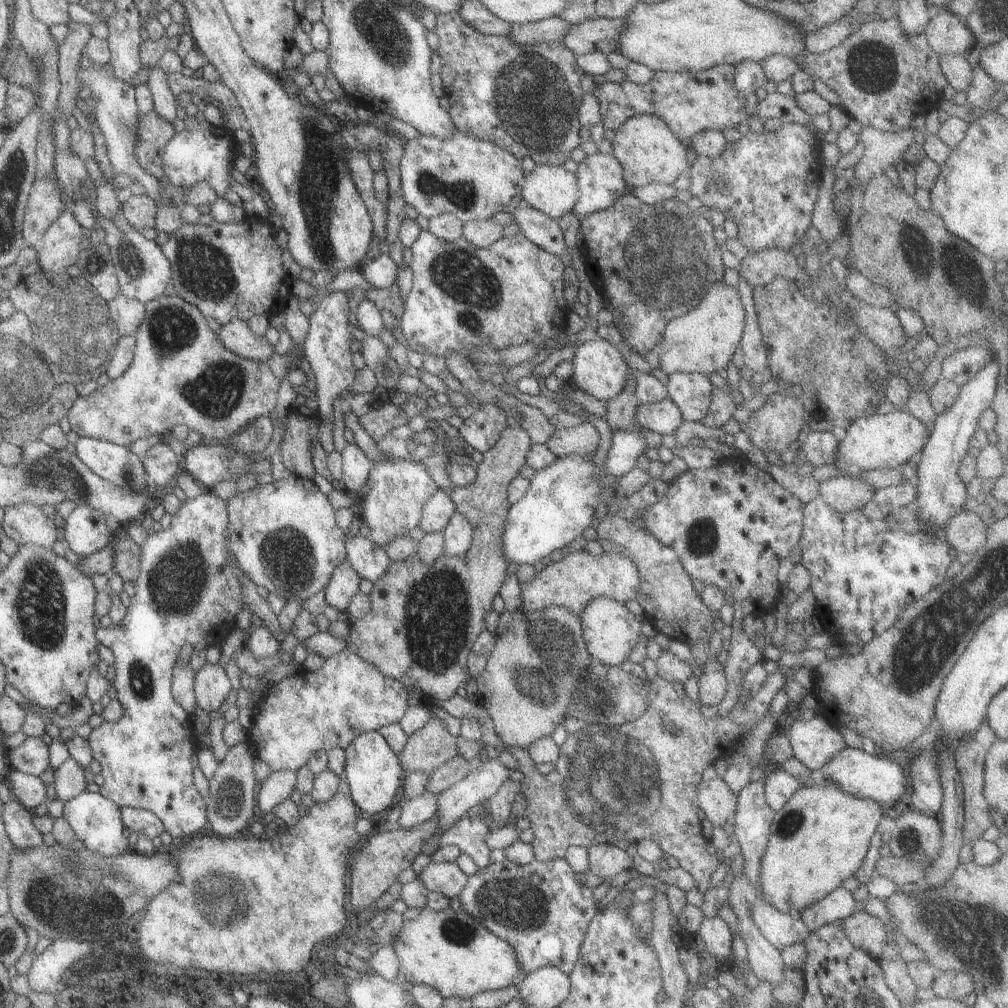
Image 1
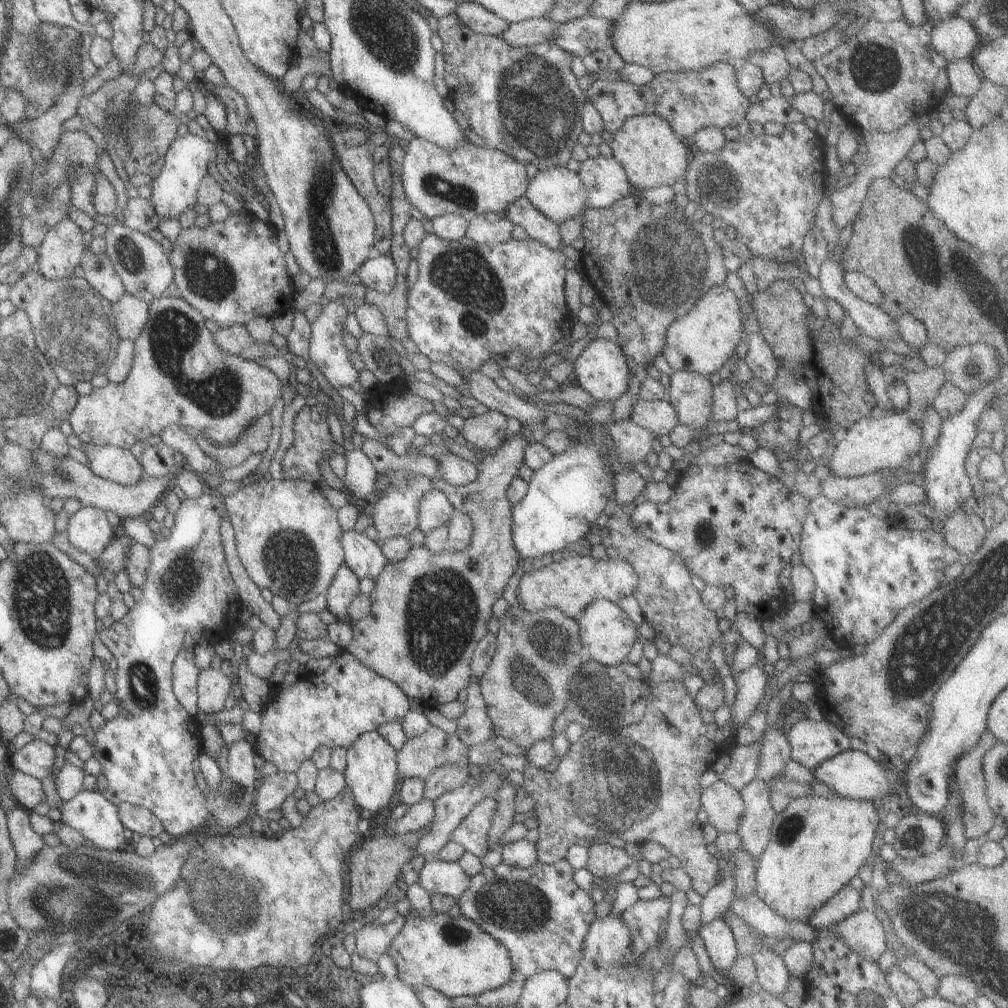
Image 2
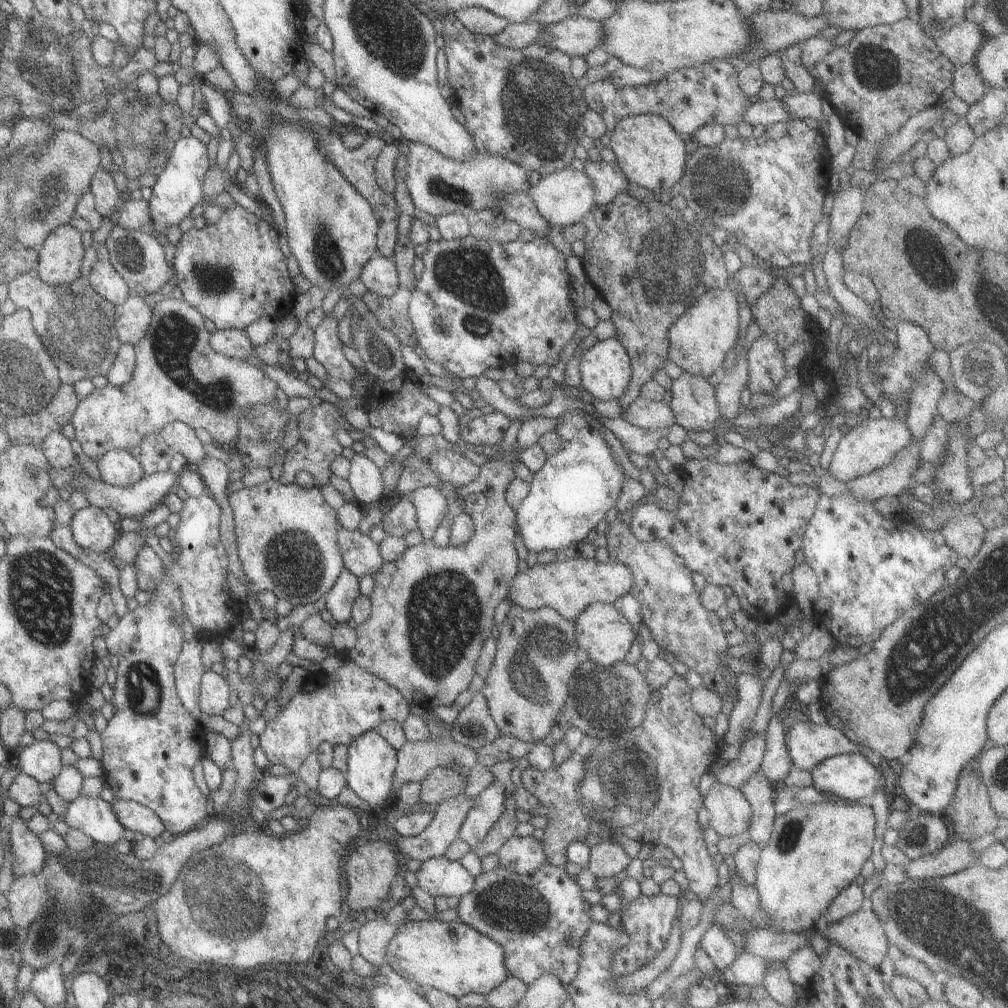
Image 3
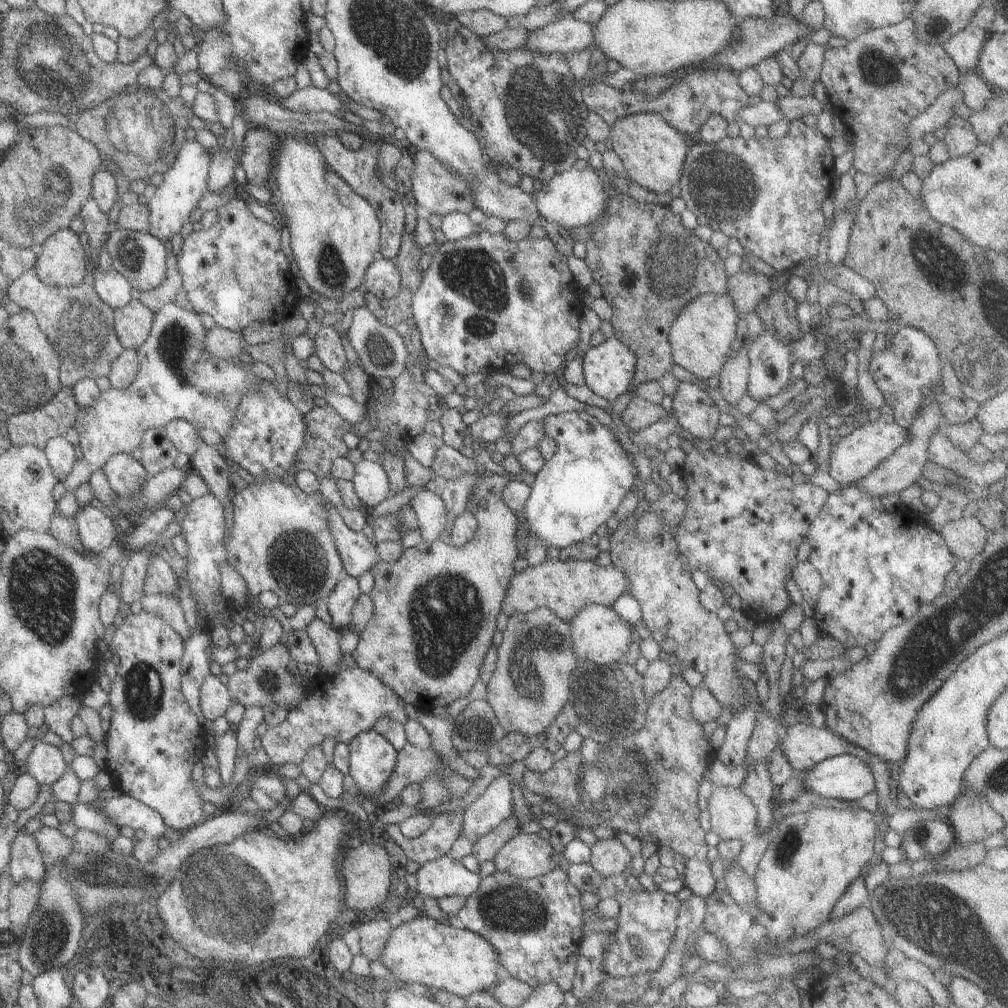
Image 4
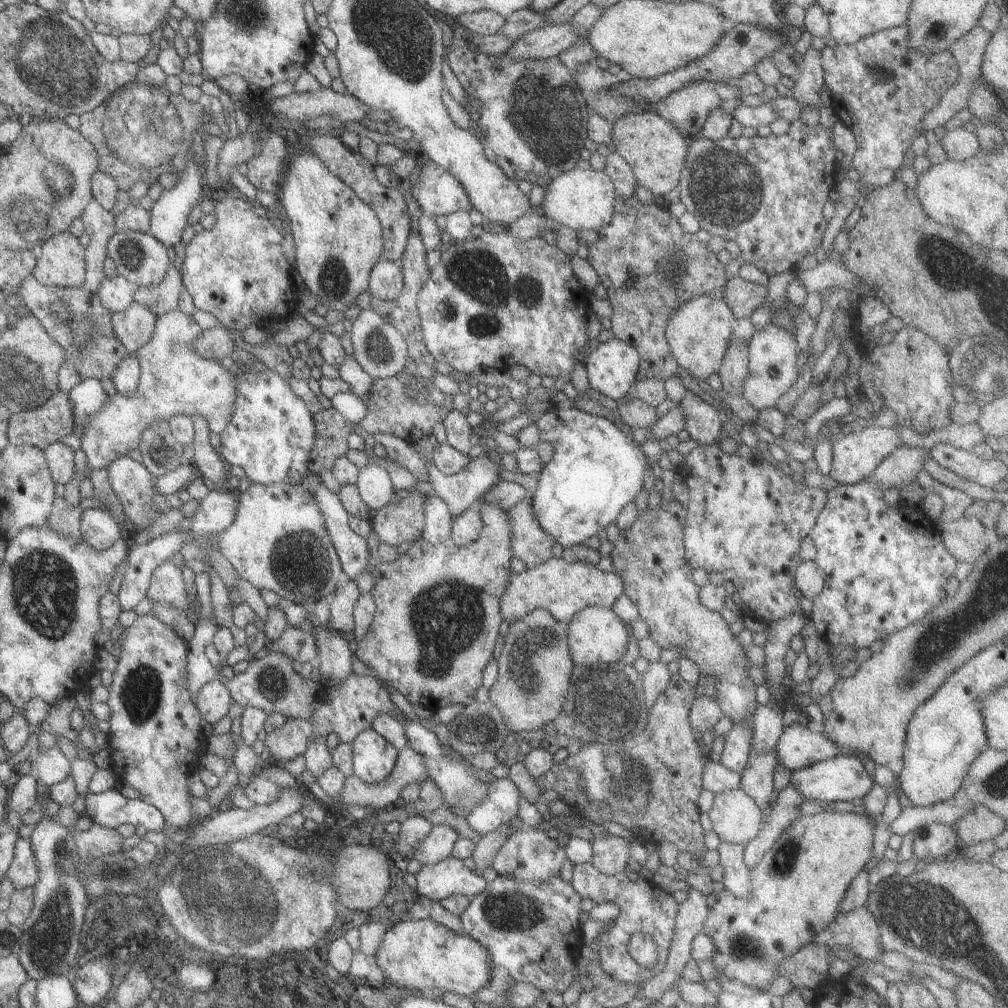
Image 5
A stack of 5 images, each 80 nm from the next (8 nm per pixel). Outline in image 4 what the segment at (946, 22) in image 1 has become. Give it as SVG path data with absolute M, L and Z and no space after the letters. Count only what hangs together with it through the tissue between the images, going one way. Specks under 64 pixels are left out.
M969 24L950 36L941 46L951 57L959 72L975 70L978 54L988 33L978 26Z

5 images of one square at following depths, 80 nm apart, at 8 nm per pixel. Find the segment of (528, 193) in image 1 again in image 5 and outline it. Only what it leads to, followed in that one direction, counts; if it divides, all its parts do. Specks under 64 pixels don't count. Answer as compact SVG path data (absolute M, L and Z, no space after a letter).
M575 166L554 176L544 188L541 208L544 215L559 226L566 226L575 231L579 229L598 231L612 219L616 196L613 183L604 170L594 171L591 168L584 170Z

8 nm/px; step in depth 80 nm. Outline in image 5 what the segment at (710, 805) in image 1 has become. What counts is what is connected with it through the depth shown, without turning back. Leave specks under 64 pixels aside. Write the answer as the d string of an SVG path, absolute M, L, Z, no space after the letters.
M741 789L721 791L713 795L713 802L709 811L706 812L711 821L711 831L713 831L720 841L726 843L749 842L762 827L763 816L760 808Z

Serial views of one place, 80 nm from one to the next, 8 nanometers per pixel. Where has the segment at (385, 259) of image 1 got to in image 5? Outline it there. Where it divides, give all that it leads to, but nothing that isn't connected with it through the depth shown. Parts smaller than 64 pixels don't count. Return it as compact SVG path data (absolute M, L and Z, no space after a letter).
M379 259L368 274L367 292L381 301L392 301L402 291L400 262Z

